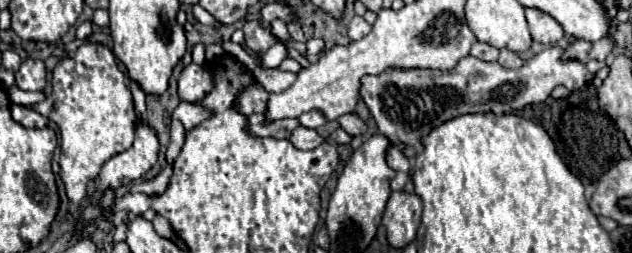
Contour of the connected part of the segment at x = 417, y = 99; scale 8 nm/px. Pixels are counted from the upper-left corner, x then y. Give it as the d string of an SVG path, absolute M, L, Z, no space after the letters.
M562 45L548 47L542 53L528 59L520 69L506 69L506 67L500 67L498 63L486 63L486 61L480 61L476 57L464 57L454 69L448 69L448 71L388 69L380 75L364 75L364 79L360 79L360 83L362 83L360 97L368 105L372 117L376 119L380 133L386 135L390 139L390 143L398 143L398 141L406 143L406 157L412 161L412 157L422 151L420 139L448 119L454 119L454 117L464 115L464 113L486 113L486 111L510 113L510 111L522 109L526 105L546 101L558 85L564 85L570 91L582 89L586 83L590 83L592 75L586 69L586 65L580 63L578 59L566 59L564 51L566 51L566 47L562 47Z

